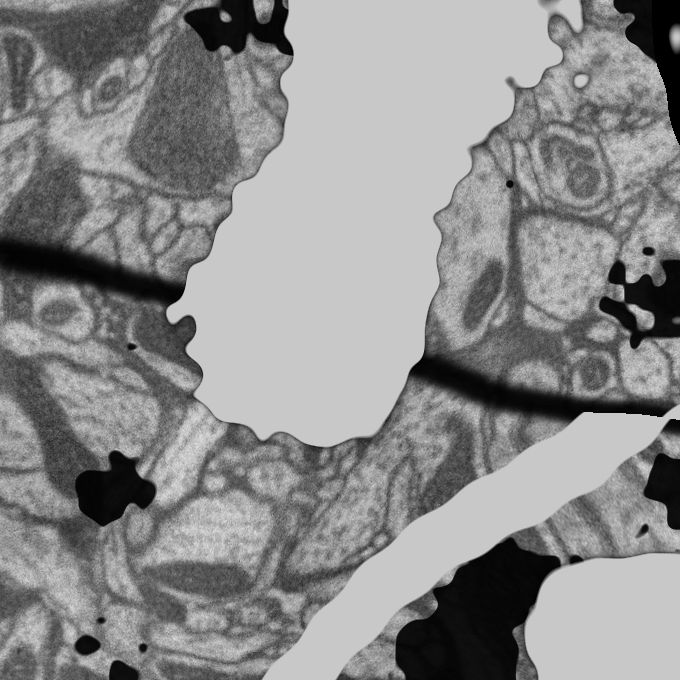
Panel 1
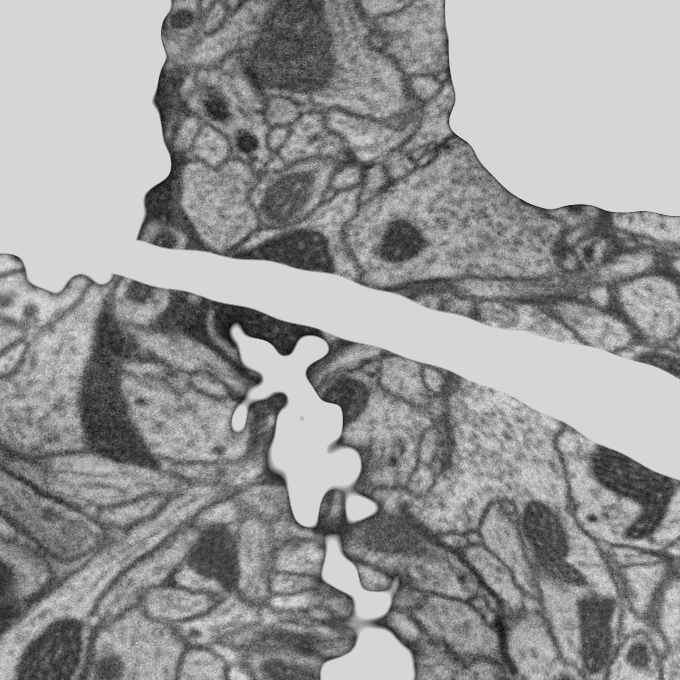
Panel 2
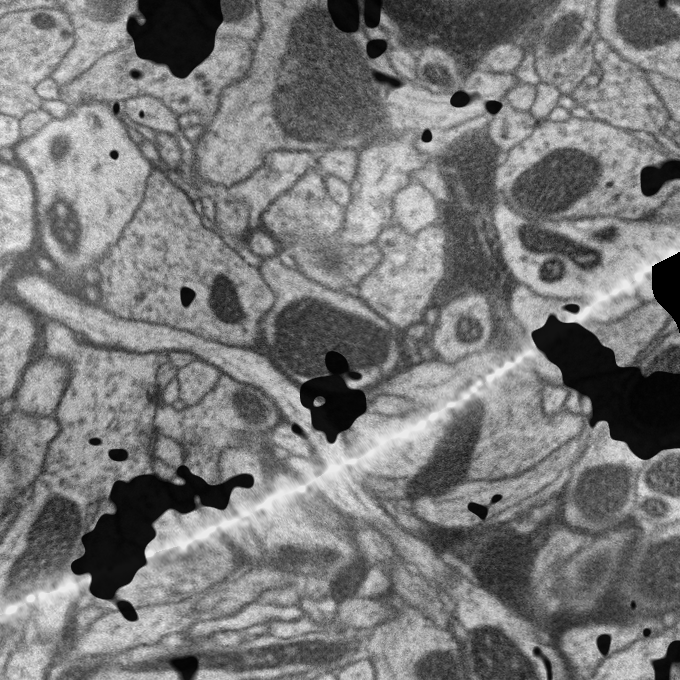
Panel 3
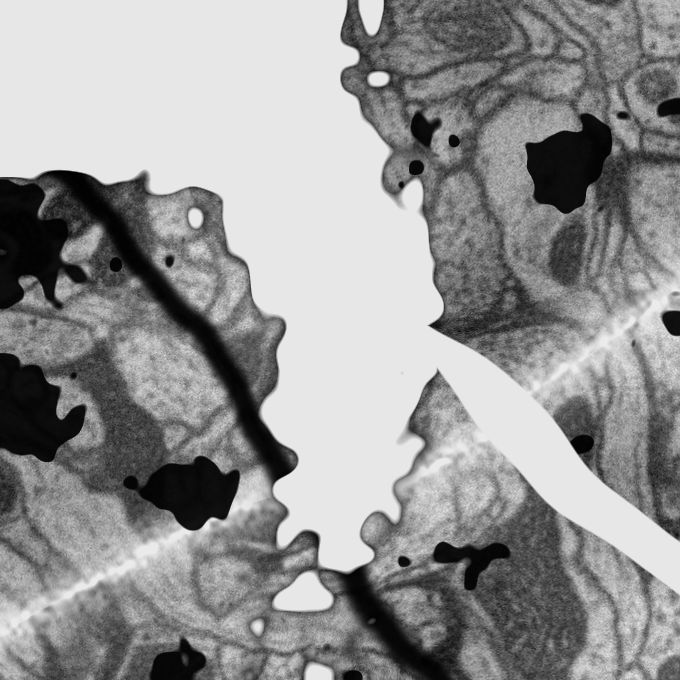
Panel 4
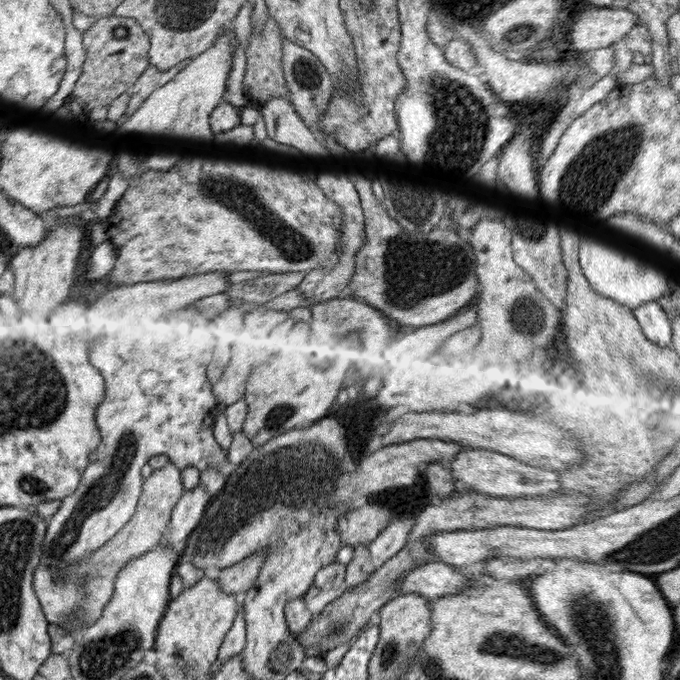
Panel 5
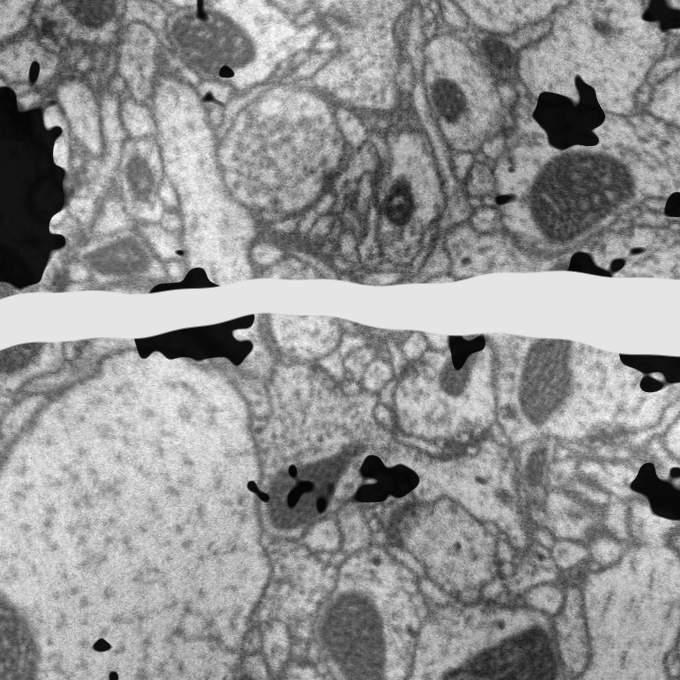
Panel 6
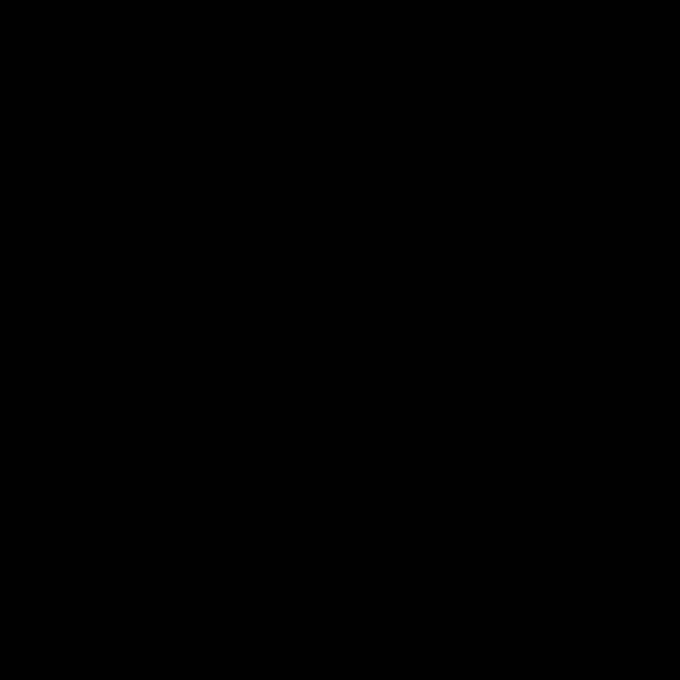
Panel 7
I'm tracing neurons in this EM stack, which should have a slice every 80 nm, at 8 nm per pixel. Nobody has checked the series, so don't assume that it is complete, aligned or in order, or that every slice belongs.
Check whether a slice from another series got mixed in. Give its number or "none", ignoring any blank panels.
6

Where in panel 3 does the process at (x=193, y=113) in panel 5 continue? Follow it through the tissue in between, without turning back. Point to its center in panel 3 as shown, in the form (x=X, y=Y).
(x=87, y=171)

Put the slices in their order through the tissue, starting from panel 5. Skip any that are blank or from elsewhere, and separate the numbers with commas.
5, 2, 3, 1, 4

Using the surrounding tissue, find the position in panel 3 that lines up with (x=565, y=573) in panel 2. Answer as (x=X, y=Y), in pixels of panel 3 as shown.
(x=26, y=566)

